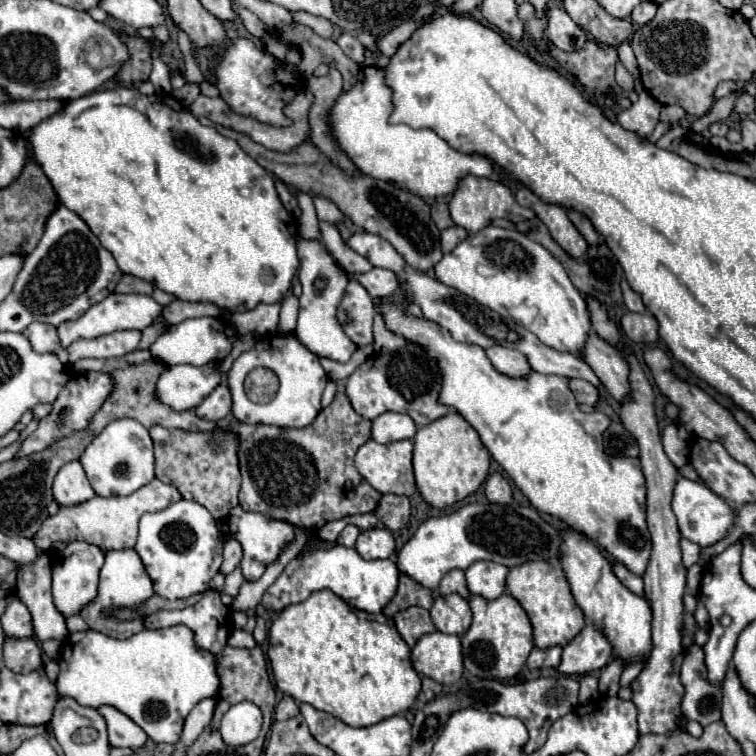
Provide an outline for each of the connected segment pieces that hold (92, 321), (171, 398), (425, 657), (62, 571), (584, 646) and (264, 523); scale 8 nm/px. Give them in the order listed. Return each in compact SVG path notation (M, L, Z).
M109 294L105 300L93 304L81 318L67 320L61 326L57 326L57 334L59 334L61 346L67 348L77 340L93 340L121 330L143 330L161 314L161 310L163 308L151 296L145 296L145 294Z
M209 362L205 366L167 366L157 382L157 394L161 394L161 402L173 410L193 410L219 386L219 382L219 362Z
M437 630L421 636L411 650L411 664L417 674L433 678L439 684L457 682L463 672L459 636Z
M75 540L61 550L61 556L55 558L51 570L53 570L53 600L63 616L77 614L97 596L97 578L101 566L103 566L103 550L99 546Z
M587 624L565 648L559 664L563 674L585 674L601 670L613 656L613 646L605 634L595 626Z
M235 506L229 512L227 524L229 524L231 536L235 536L243 546L241 570L243 570L243 576L247 582L259 580L263 576L265 568L269 564L273 564L279 558L279 554L287 548L287 544L293 542L293 538L295 538L295 528L289 526L289 522L269 522L267 518L261 518L261 514L249 514L249 512L241 510L241 506Z

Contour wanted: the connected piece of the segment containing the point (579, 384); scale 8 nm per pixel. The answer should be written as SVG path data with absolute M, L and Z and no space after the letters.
M571 380L569 388L579 404L595 404L599 400L599 392L585 380Z

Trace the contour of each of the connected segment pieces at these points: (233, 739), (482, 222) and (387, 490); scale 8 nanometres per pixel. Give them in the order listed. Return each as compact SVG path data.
M239 702L229 708L221 720L221 736L231 746L253 742L261 730L261 710L253 702Z
M465 176L465 178L459 180L459 186L453 192L453 198L449 202L449 212L451 212L453 222L457 226L469 230L469 232L477 232L477 230L485 228L495 218L507 218L511 222L521 222L521 220L535 218L533 210L521 208L515 202L515 198L513 198L513 194L507 186L503 186L501 182L493 182L489 178L477 178L477 176Z
M369 440L365 446L361 446L357 450L355 468L381 494L413 496L417 492L417 488L415 488L415 478L413 478L411 452L413 452L413 442L409 442L409 440L399 440L399 442L391 442L391 444L377 444L377 442Z

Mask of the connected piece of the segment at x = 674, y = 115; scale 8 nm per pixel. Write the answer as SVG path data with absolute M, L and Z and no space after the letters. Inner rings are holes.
M663 106L661 108L661 122L667 122L671 128L675 128L681 118L685 118L685 110L681 106Z

